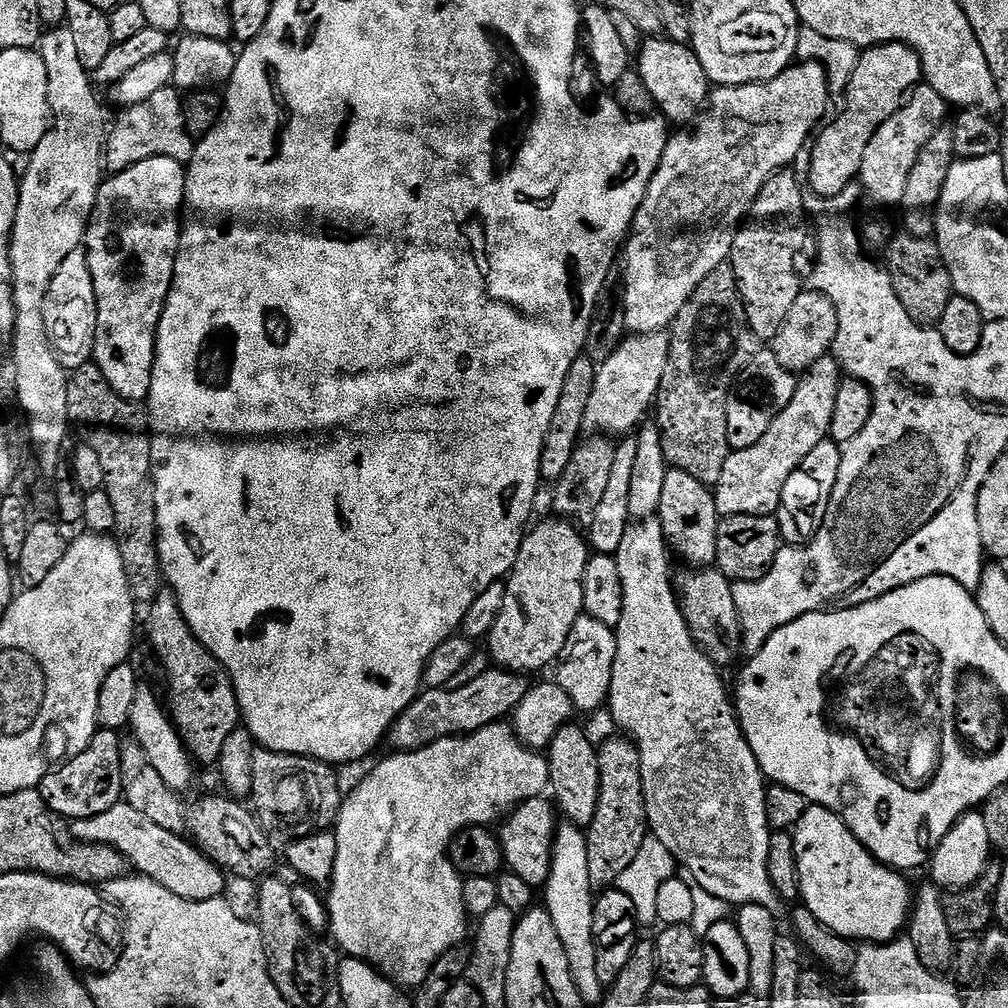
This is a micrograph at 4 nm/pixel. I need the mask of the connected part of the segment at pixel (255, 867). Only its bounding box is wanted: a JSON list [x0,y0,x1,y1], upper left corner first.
[120,739,273,878]

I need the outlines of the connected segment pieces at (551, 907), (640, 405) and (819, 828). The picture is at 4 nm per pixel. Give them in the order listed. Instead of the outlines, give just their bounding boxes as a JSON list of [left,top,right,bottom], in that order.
[[543,822,606,1005],[585,331,669,434],[794,806,914,942]]

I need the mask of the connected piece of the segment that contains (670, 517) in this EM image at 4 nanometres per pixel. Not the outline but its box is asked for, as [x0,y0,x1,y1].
[658,467,721,566]

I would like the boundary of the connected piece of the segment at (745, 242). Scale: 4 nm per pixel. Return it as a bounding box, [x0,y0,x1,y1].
[730,170,814,341]

